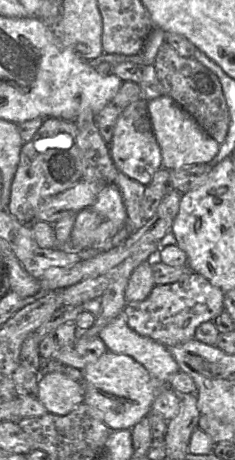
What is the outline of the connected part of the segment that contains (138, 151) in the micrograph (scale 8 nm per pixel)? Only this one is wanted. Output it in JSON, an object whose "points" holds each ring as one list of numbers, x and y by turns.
{"points":[[142,99,128,105,119,115,109,143,110,157,117,168,128,178,147,186,162,167,161,150,153,133,147,102]]}

